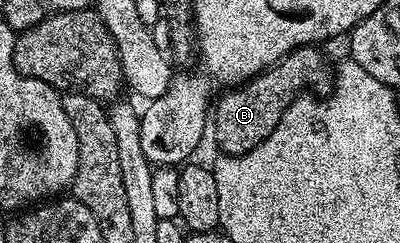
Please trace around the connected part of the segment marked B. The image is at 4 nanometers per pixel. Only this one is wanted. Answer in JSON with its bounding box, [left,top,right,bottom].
[212,45,336,157]

